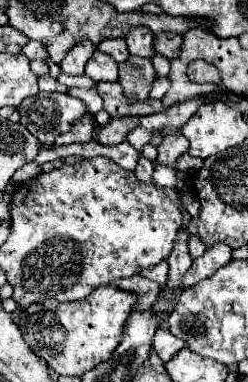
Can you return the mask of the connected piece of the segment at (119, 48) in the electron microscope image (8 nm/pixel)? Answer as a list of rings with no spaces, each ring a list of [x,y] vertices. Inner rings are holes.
[[[115,38],[115,40],[103,40],[99,46],[99,50],[111,54],[117,62],[123,62],[129,58],[129,52],[127,52],[127,44],[125,44],[125,38]]]

